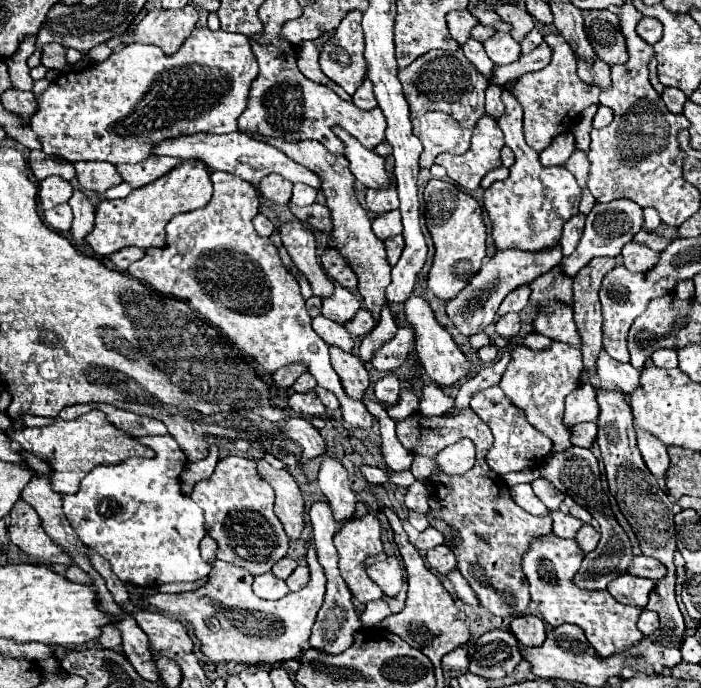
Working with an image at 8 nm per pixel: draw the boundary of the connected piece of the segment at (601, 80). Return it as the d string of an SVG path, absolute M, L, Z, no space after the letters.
M575 56L575 58L577 58L577 74L579 74L579 78L583 82L595 84L599 88L609 86L609 82L611 82L611 78L609 78L609 64L605 64L599 58L595 58L595 62L591 62L591 64L581 60L579 56Z

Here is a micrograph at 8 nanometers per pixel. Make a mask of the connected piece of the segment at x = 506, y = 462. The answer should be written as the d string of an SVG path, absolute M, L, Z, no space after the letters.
M491 386L487 390L475 392L471 396L471 408L481 420L485 420L491 426L493 446L487 450L485 462L495 474L503 476L507 472L519 472L525 468L541 466L541 462L551 454L553 442L525 420L525 414L503 394L499 386Z

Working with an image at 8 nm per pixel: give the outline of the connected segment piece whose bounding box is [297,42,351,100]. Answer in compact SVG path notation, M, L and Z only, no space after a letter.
M301 42L299 44L299 52L297 52L297 62L299 62L299 70L309 76L313 82L319 82L327 88L331 88L337 96L341 96L343 100L351 100L351 96L341 88L337 86L335 82L331 82L319 68L319 48L313 44L313 42Z

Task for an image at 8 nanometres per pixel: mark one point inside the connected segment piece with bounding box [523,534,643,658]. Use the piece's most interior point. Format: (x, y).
(610, 626)

